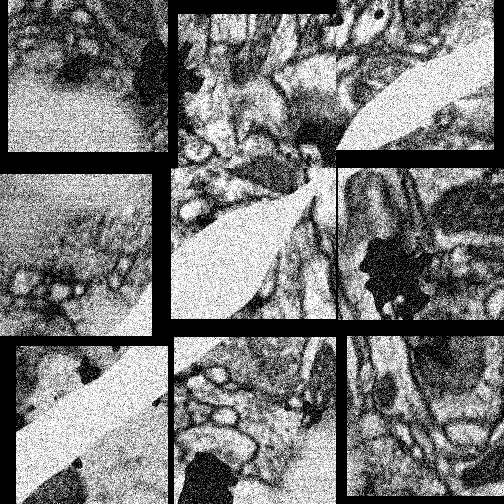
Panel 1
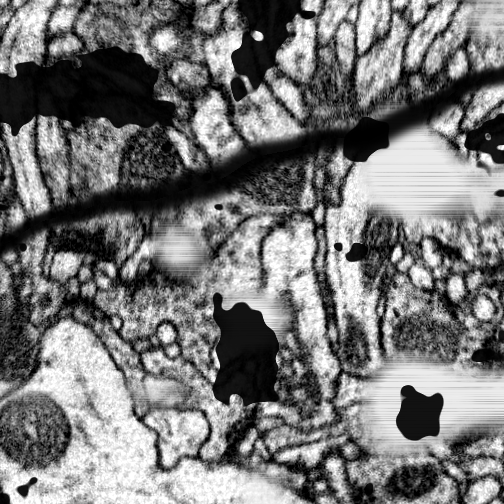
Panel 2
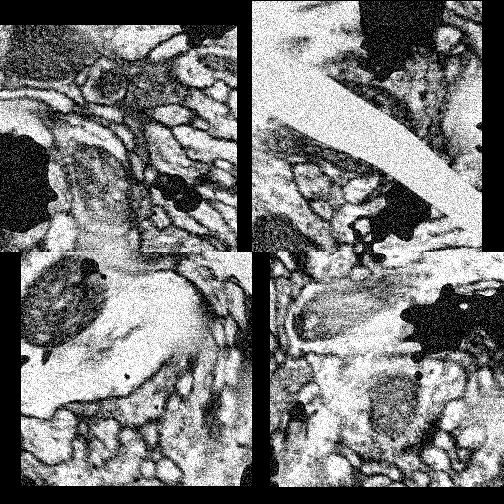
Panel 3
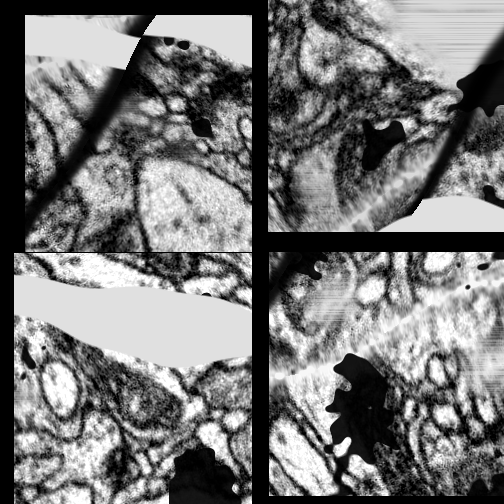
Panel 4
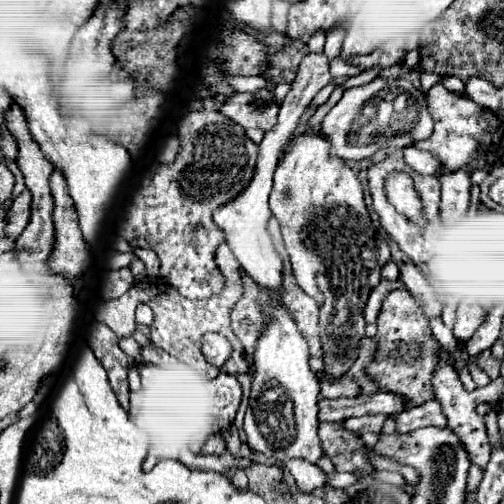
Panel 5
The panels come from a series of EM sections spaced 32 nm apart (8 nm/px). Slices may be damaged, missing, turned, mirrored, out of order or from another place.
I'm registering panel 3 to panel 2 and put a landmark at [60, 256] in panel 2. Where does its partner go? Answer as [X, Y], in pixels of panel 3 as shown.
[242, 296]

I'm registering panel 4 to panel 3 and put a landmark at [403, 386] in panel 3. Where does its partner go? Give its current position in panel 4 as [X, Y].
[460, 481]

